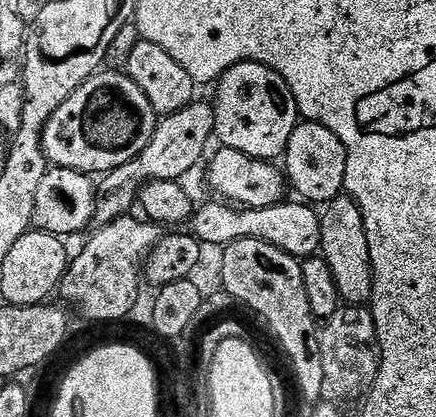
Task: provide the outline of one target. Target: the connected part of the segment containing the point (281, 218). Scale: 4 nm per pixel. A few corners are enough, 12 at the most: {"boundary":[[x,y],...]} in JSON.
{"boundary":[[221,199],[188,225],[206,247],[256,239],[305,259],[321,250],[319,210],[298,199],[259,209]]}

